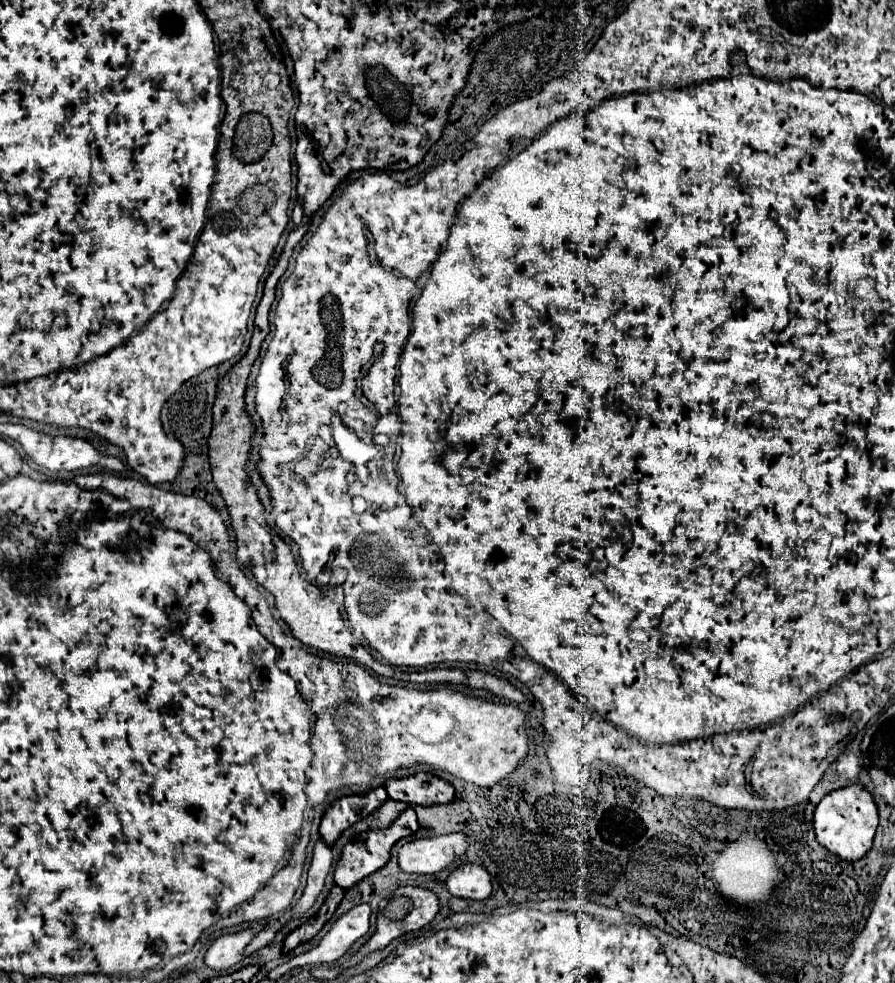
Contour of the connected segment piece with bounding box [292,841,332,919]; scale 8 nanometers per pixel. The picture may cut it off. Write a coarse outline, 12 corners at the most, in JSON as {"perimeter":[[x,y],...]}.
{"perimeter":[[322,841],[314,847],[312,865],[294,919],[318,899],[332,865],[332,851]]}

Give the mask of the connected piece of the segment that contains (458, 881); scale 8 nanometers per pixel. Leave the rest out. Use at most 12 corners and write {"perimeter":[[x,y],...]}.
{"perimeter":[[464,863],[446,879],[454,897],[482,901],[492,893],[488,871]]}

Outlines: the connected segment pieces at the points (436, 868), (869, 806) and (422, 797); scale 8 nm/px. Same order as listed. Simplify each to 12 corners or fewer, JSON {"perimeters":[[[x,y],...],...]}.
{"perimeters":[[[466,833],[400,847],[406,873],[440,873],[468,851]],[[850,785],[814,811],[816,841],[842,861],[872,849],[878,811]],[[430,773],[390,779],[388,797],[408,805],[444,805],[454,787]]]}

